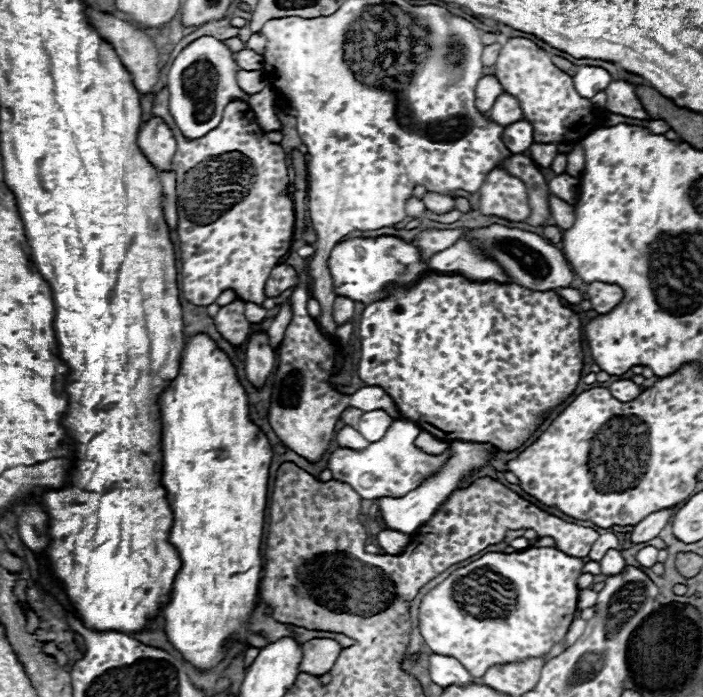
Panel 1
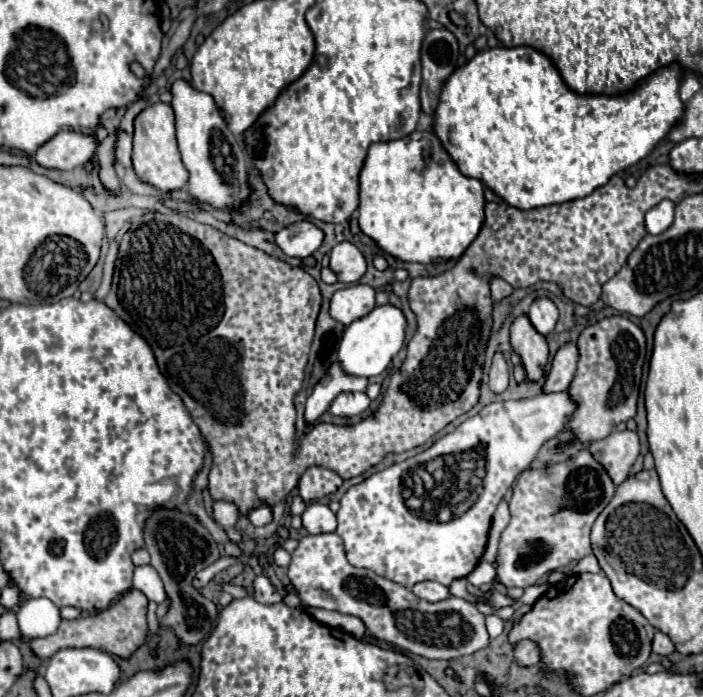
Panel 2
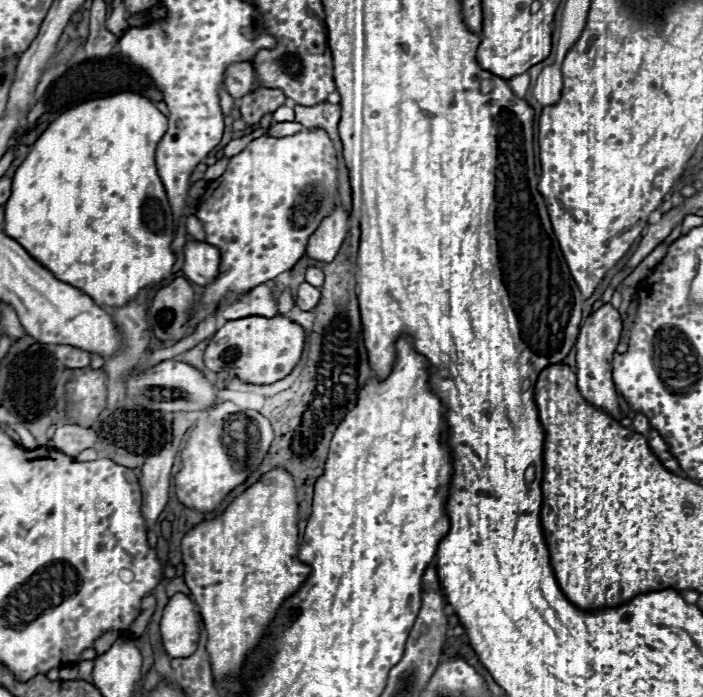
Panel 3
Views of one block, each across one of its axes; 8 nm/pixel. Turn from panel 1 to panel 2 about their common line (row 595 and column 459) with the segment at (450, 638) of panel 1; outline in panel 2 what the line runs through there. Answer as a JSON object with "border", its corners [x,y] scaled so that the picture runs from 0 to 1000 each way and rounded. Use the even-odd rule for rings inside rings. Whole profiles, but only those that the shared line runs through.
{"border":[[[805,560],[748,574],[694,580],[674,600],[660,603],[646,620],[629,626],[615,643],[501,697],[484,717],[484,732],[478,737],[478,766],[489,775],[495,806],[509,815],[523,815],[575,844],[586,844],[592,835],[603,832],[640,841],[643,832],[666,826],[688,795],[706,726],[717,717],[737,680],[762,657],[768,640],[802,617],[819,582],[819,574]]]}

